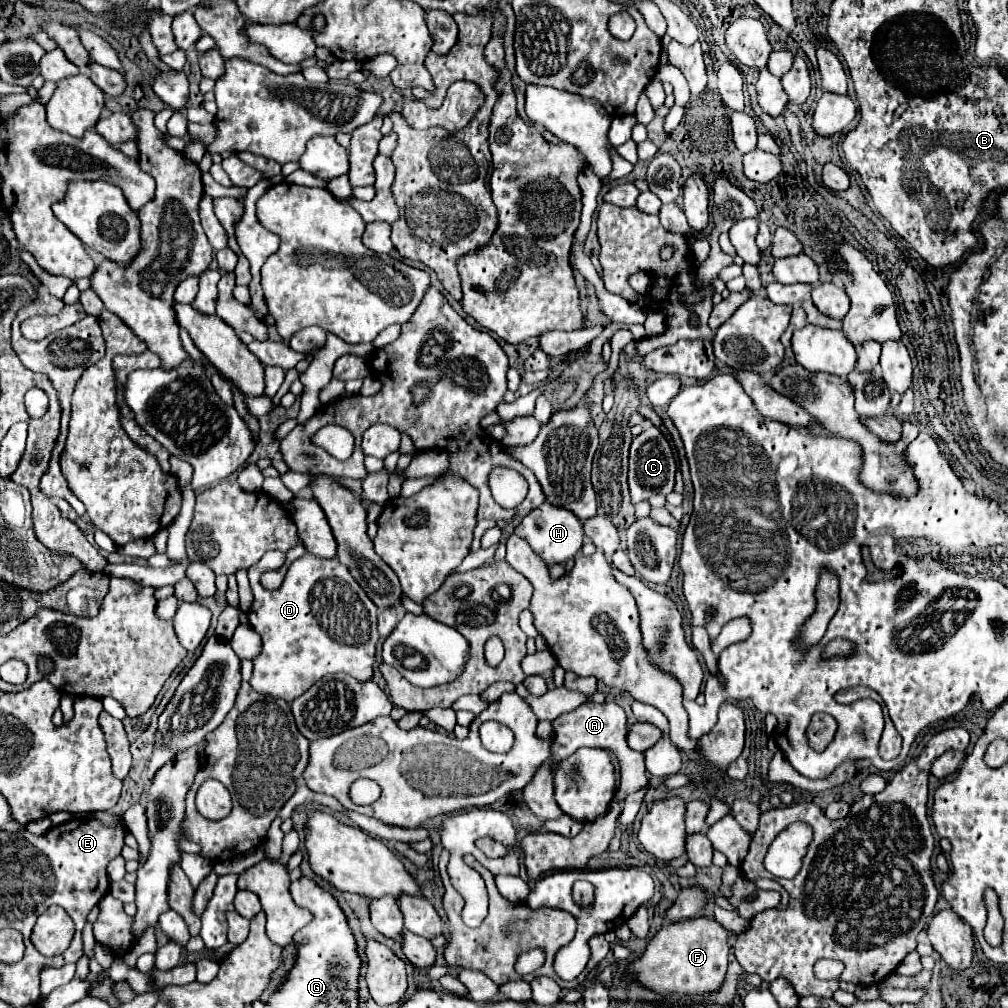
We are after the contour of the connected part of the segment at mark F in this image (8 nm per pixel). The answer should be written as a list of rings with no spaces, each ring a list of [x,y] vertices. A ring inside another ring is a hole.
[[[708,916],[666,922],[660,932],[648,942],[646,952],[636,958],[630,968],[628,976],[636,978],[640,984],[666,994],[702,994],[718,990],[730,954],[730,930],[724,928],[720,922]]]

